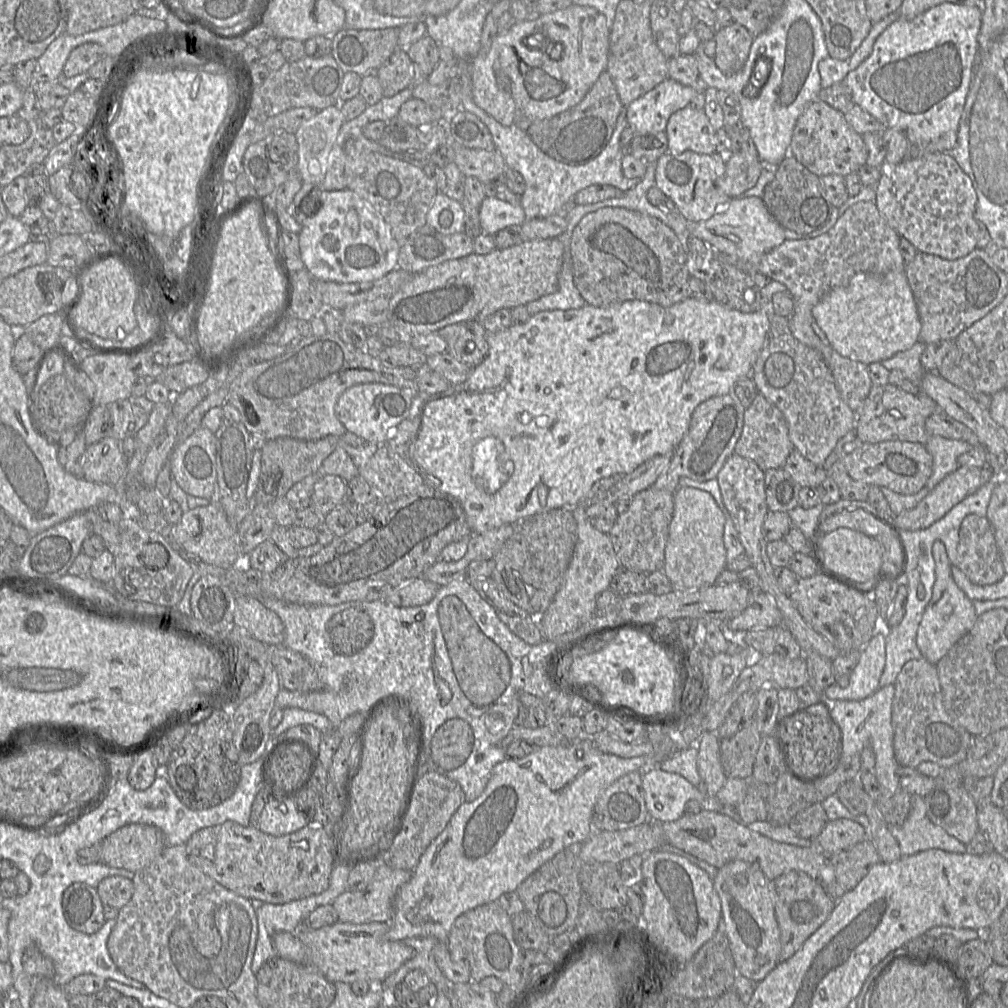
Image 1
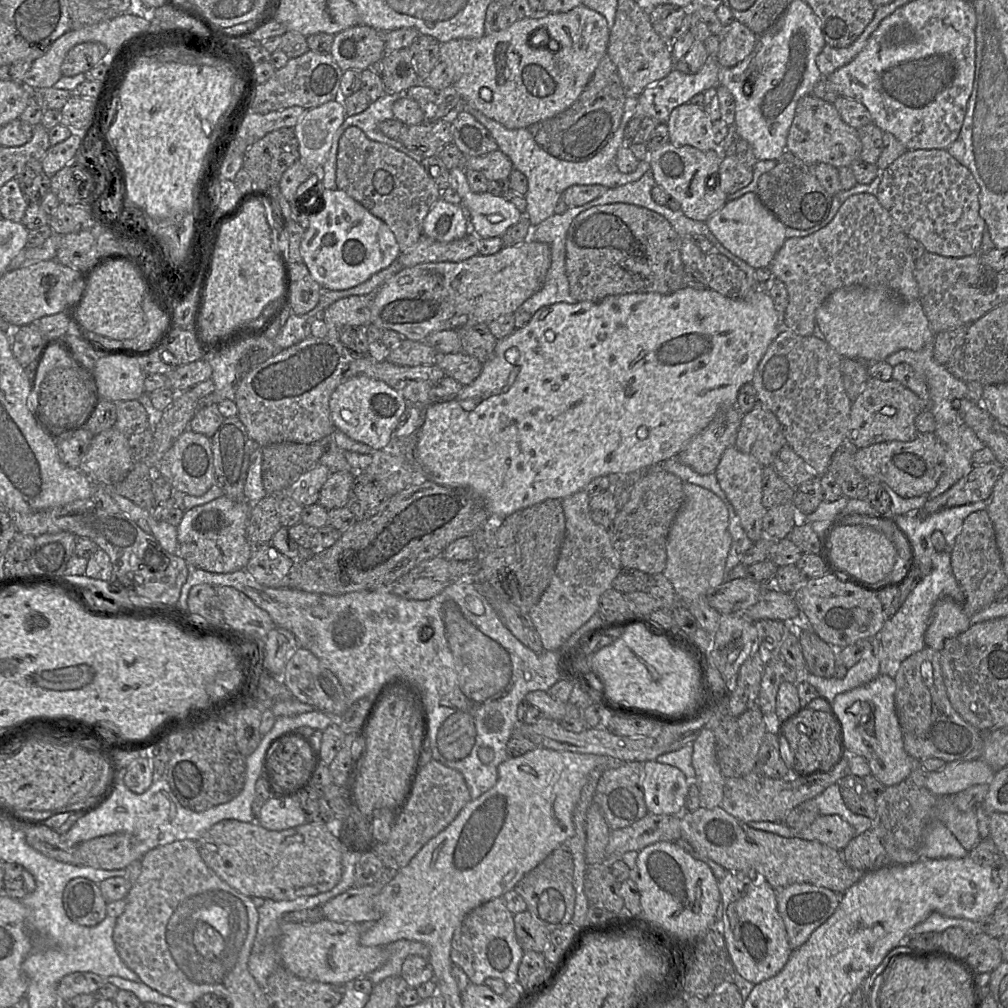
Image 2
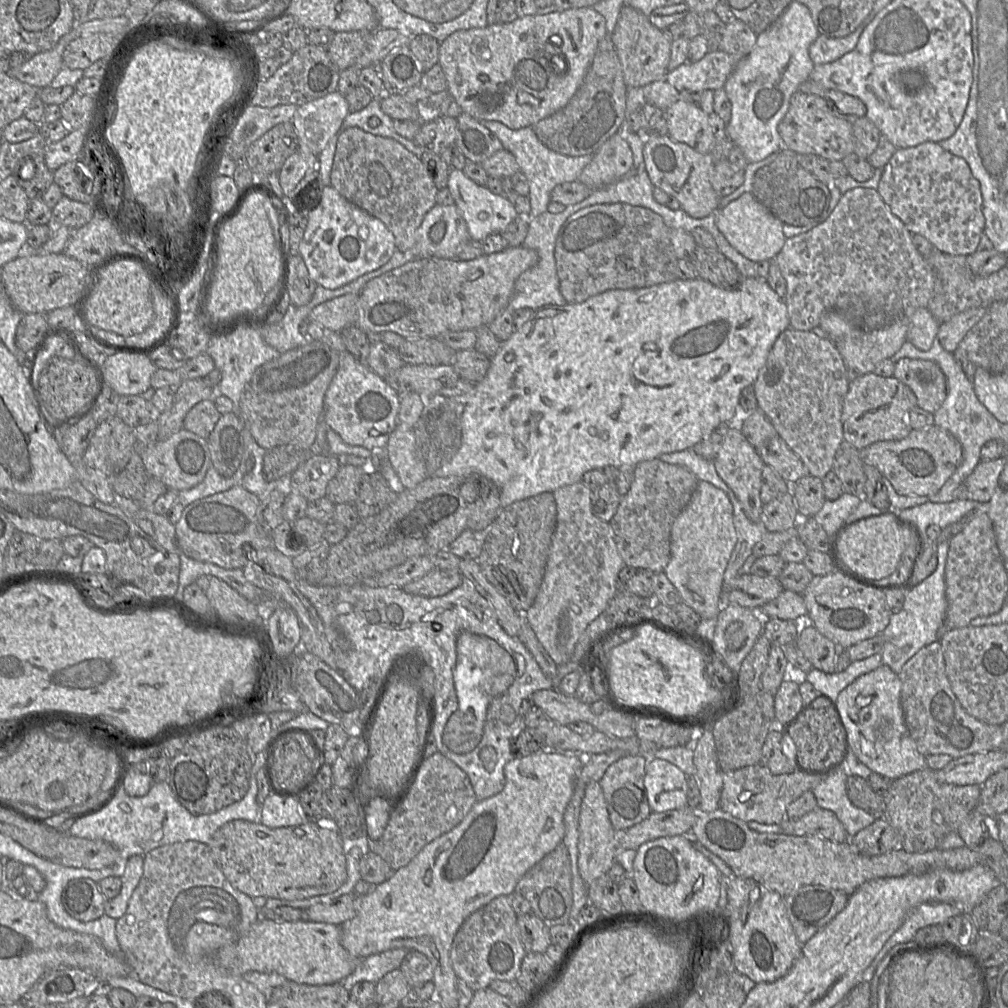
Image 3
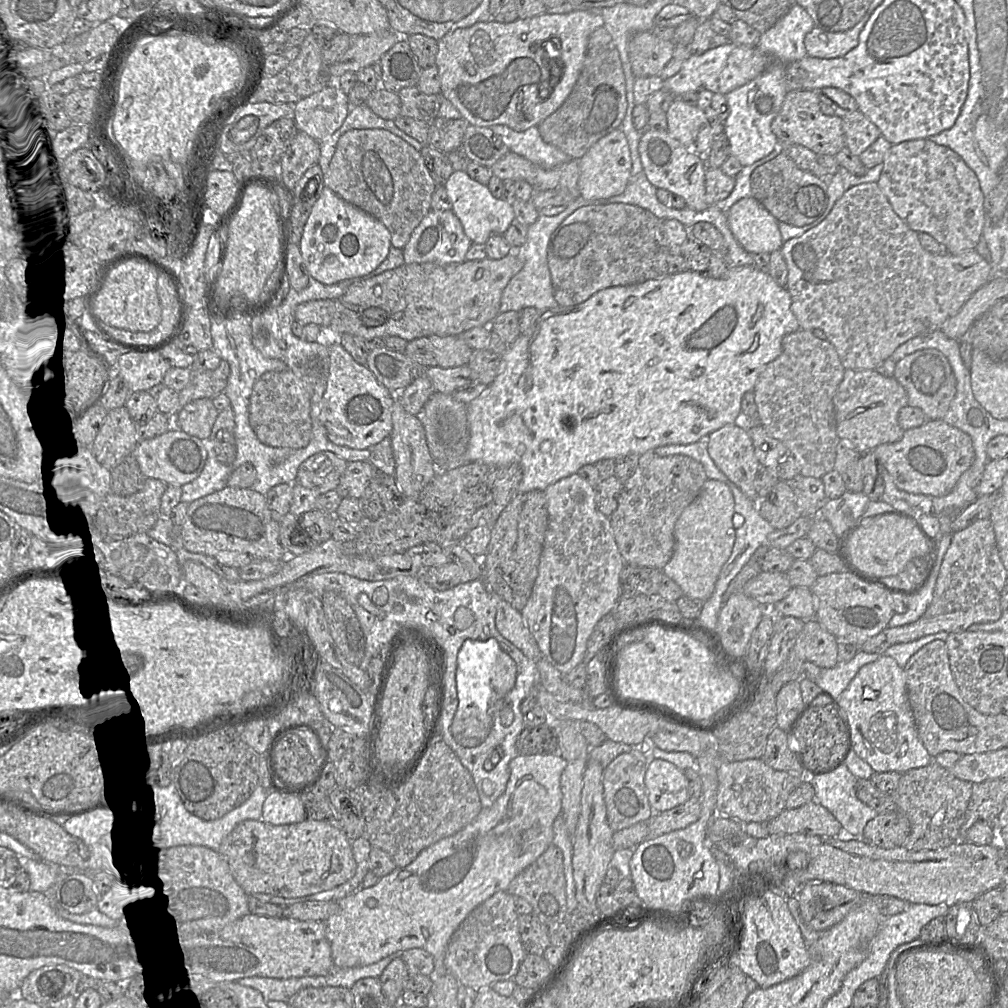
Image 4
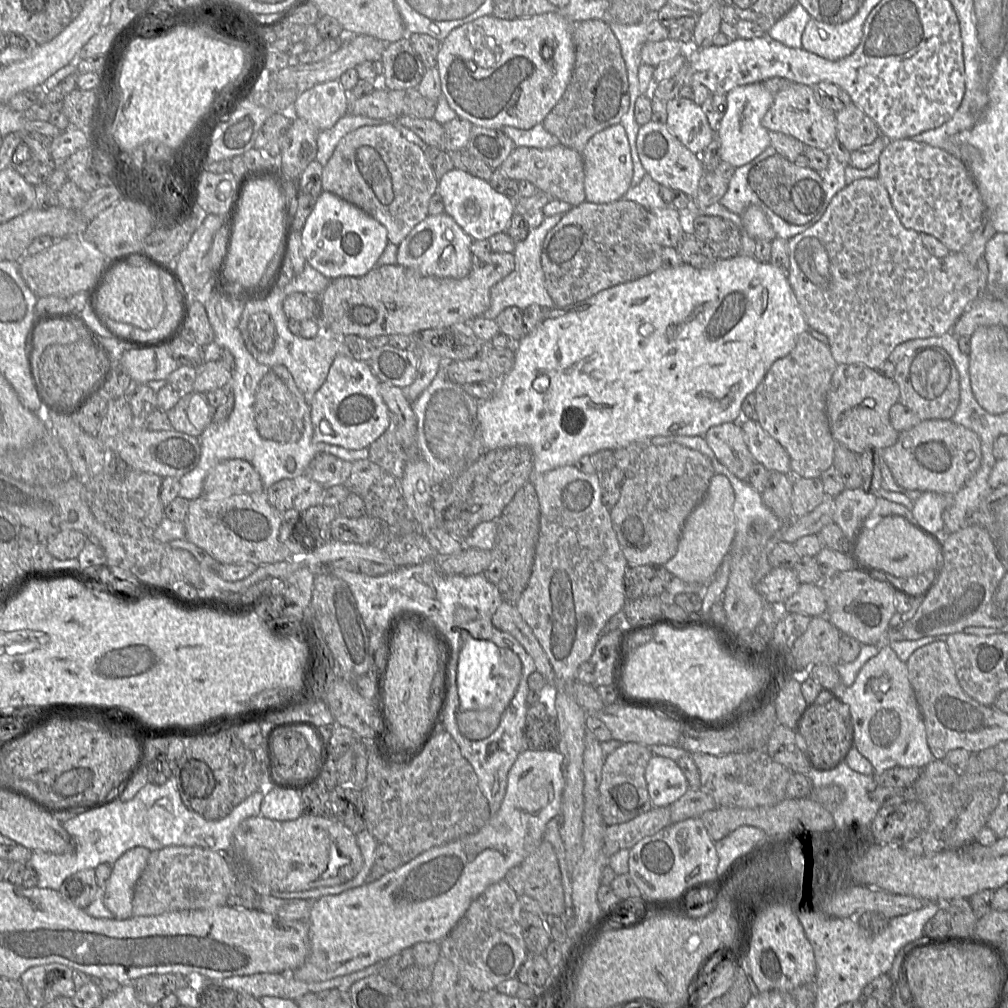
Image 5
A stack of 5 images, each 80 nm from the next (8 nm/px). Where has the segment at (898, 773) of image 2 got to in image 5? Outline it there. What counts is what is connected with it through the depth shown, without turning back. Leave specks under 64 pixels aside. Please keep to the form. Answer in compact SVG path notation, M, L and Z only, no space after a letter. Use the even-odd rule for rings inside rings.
M885 645L881 647L878 654L872 658L870 658L859 670L857 677L854 683L848 688L843 688L840 692L837 692L840 695L840 702L845 703L849 710L852 719L852 724L854 728L854 738L853 746L855 745L858 751L867 758L874 768L875 774L881 774L885 770L893 768L893 767L903 767L903 768L923 768L928 765L930 762L934 760L934 757L929 749L926 738L925 726L916 702L915 694L913 688L910 684L908 678L908 669L905 662L902 662L893 649L889 645Z

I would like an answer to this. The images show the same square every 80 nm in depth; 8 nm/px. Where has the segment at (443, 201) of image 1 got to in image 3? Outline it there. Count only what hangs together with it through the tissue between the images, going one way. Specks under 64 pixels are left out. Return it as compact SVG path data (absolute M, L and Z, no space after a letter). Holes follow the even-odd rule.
M436 204L426 213L417 229L413 249L404 253L409 253L410 259L456 259L469 239L466 222L455 204Z

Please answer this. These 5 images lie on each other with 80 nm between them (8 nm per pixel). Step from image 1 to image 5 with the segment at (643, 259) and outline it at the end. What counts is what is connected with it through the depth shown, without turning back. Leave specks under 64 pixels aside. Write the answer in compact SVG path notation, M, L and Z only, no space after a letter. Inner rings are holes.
M619 199L596 204L584 201L573 206L546 235L541 251L545 287L554 307L568 307L601 290L636 280L662 267L662 249L649 226L649 211L637 202Z

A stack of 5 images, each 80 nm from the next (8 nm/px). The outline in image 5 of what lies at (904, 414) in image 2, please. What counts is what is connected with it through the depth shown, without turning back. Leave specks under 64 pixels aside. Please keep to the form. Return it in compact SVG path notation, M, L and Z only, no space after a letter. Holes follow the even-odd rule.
M838 364L832 376L826 398L826 414L833 439L850 451L862 454L867 448L884 449L894 445L899 432L891 425L889 410L899 401L900 389L892 378L887 378L864 364Z

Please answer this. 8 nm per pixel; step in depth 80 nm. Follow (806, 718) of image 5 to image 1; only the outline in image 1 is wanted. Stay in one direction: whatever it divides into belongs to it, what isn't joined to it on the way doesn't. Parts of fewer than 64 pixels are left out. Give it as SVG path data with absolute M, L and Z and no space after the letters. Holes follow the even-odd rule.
M802 712L781 719L778 724L778 743L791 773L802 779L811 779L833 769L842 752L842 734L831 716L821 717Z

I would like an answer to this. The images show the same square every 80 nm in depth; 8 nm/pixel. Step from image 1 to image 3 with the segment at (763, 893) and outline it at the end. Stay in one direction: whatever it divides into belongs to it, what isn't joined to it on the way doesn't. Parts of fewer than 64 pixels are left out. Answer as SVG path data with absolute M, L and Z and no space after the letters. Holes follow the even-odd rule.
M728 877L723 939L730 948L736 971L756 984L786 975L802 946L788 919L784 898L757 881L739 877Z

